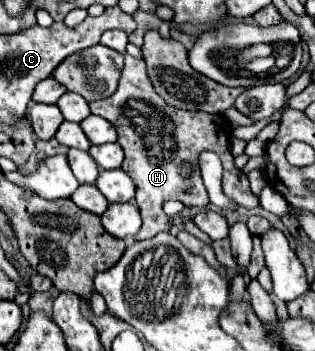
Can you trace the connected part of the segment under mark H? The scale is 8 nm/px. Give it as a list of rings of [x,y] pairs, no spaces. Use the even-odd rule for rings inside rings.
[[[125,54],[125,68],[123,68],[117,92],[105,100],[91,102],[89,108],[91,108],[91,114],[97,114],[109,120],[117,128],[117,134],[119,134],[117,142],[125,150],[125,162],[121,168],[135,182],[135,190],[137,190],[135,202],[143,218],[143,226],[135,238],[151,238],[159,232],[171,230],[171,218],[167,218],[163,212],[163,202],[167,200],[179,200],[187,206],[207,206],[207,190],[197,168],[197,156],[203,150],[215,152],[223,162],[223,184],[221,184],[223,194],[231,198],[237,206],[243,206],[247,210],[253,210],[259,206],[259,200],[253,196],[249,188],[247,174],[235,168],[233,164],[233,156],[227,148],[227,142],[231,138],[231,128],[225,122],[225,118],[207,114],[207,112],[179,110],[163,102],[155,94],[147,78],[143,60],[137,60]],[[183,162],[189,162],[193,166],[191,178],[179,178],[179,166]]]

